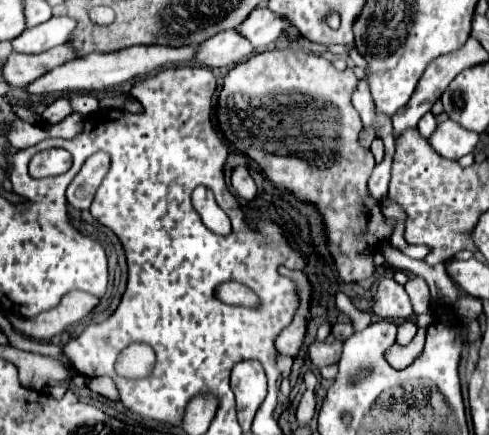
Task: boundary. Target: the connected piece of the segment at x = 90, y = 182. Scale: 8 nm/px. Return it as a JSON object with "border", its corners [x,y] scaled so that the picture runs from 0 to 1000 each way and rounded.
{"border":[[[202,347],[184,359],[157,398],[157,407],[137,430],[139,469],[166,485],[180,483],[219,389],[223,389],[221,354]]]}

